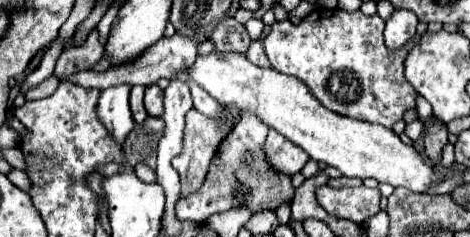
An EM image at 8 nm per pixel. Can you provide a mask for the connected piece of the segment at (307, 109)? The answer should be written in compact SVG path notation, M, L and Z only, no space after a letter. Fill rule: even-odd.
M209 53L197 57L189 75L221 105L235 107L239 113L255 113L267 127L303 147L311 159L337 167L345 177L377 179L379 183L405 187L413 193L427 193L429 185L443 181L443 177L417 153L417 149L403 143L393 129L341 117L325 109L297 77L277 73L275 69L255 67L245 55Z

